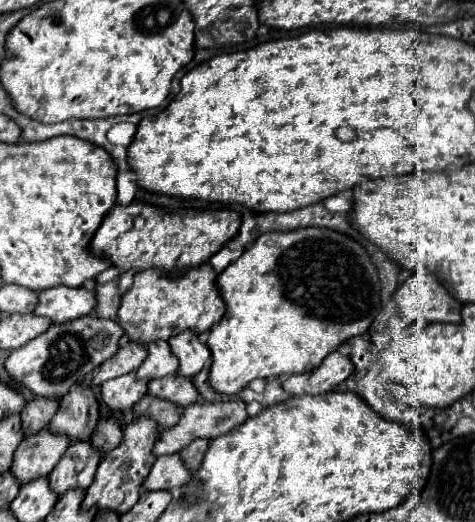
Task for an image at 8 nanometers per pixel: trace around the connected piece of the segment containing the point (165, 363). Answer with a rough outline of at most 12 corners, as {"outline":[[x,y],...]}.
{"outline":[[165,340],[147,344],[135,378],[155,380],[175,372]]}

